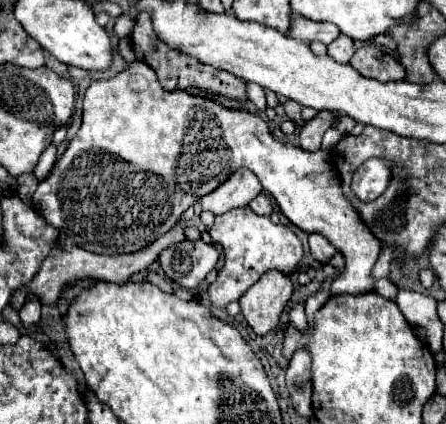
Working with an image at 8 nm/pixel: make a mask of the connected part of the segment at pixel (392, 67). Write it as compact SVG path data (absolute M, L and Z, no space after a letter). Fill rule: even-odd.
M374 45L360 47L350 65L362 75L362 77L376 77L378 81L402 81L406 77L406 71L402 69L402 63L394 59L392 55L384 53L382 49Z

